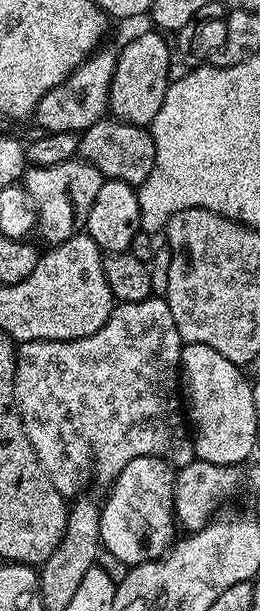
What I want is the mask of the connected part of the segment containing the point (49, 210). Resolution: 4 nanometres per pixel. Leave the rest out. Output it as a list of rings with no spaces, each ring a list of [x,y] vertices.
[[[80,157],[63,161],[59,165],[46,167],[30,166],[23,176],[23,186],[31,197],[37,210],[36,230],[46,239],[46,244],[56,245],[67,241],[71,236],[78,234],[87,221],[87,213],[91,213],[91,205],[99,189],[103,177],[99,169]]]

